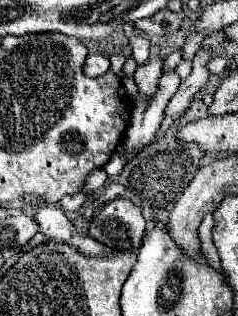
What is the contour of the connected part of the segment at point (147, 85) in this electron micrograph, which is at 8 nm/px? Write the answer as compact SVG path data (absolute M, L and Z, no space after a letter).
M148 58L146 64L138 66L138 70L134 72L134 80L140 88L140 96L152 96L156 92L160 70L162 70L162 64L158 58Z

